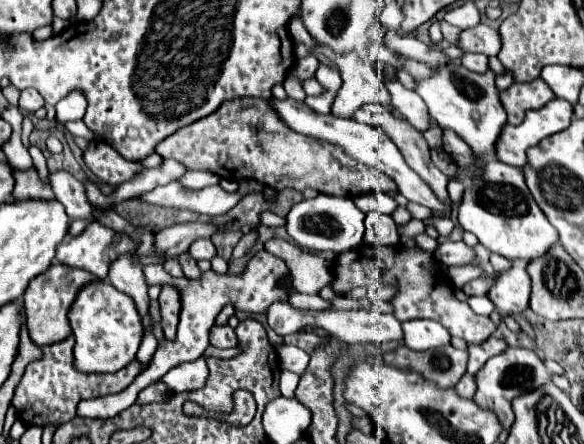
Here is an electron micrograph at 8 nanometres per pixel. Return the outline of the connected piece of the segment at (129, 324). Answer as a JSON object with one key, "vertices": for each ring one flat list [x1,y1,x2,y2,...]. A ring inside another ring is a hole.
{"vertices":[[107,281,85,285,69,311,75,335,75,367,83,373,115,373,127,367,141,345,143,325,129,295,123,295]]}

